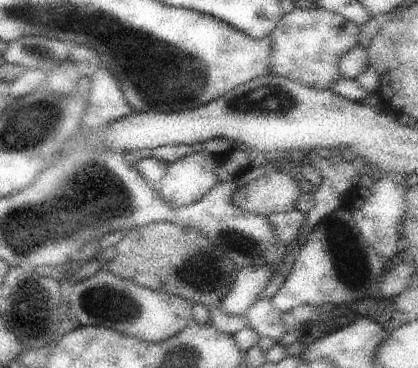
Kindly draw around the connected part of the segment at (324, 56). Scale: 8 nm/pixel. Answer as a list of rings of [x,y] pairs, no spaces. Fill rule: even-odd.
[[[294,8],[292,12],[283,13],[280,22],[272,31],[272,58],[270,74],[290,78],[304,86],[318,90],[332,90],[330,86],[342,76],[338,68],[340,56],[348,54],[359,43],[360,26],[342,14],[314,8],[304,10]]]

